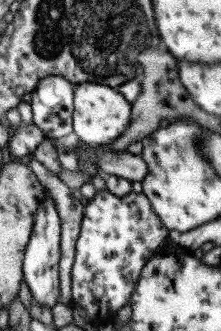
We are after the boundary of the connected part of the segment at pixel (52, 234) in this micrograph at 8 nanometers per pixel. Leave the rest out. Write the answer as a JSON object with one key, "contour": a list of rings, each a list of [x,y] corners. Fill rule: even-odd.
{"contour":[[[47,192],[47,197],[39,205],[35,213],[35,223],[29,239],[29,247],[25,249],[24,261],[22,262],[22,272],[24,281],[29,286],[32,297],[37,303],[52,309],[56,303],[60,302],[60,240],[61,240],[61,219],[55,209],[55,203],[51,195]]]}

